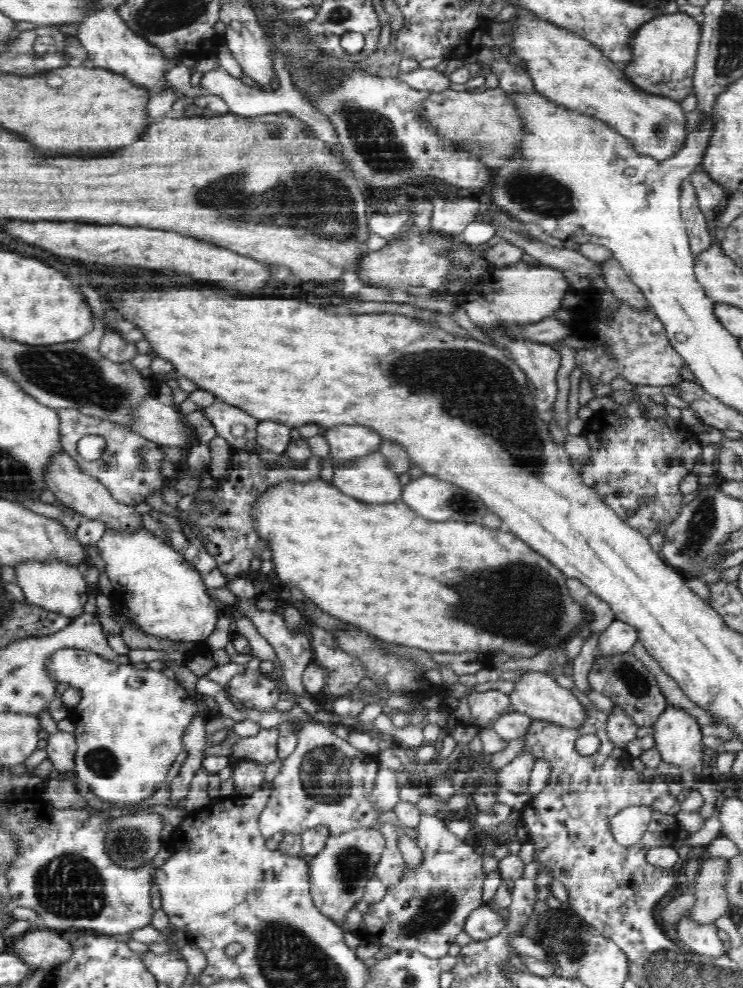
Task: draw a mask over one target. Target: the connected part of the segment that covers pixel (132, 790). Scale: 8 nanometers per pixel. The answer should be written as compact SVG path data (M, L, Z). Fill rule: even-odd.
M56 648L50 656L48 656L48 660L46 660L46 664L44 664L44 672L47 674L47 678L51 680L51 682L78 682L78 689L82 694L82 700L78 706L71 709L72 716L75 720L75 742L77 745L77 750L75 751L74 756L74 766L75 766L75 774L84 782L89 784L90 790L99 798L104 801L111 801L114 803L118 803L121 805L130 805L134 802L142 801L145 798L148 798L159 788L160 782L165 780L170 767L176 761L176 758L180 755L180 752L183 748L183 734L186 730L186 726L188 726L192 720L194 720L195 716L199 716L200 714L204 714L198 710L198 706L196 706L196 702L194 700L190 700L188 698L188 692L183 689L179 682L175 679L170 679L166 674L163 674L162 671L153 670L149 667L147 669L138 669L132 664L129 660L126 662L119 662L119 660L110 660L105 656L100 656L99 654L94 654L90 652L89 649L76 649L76 648Z

